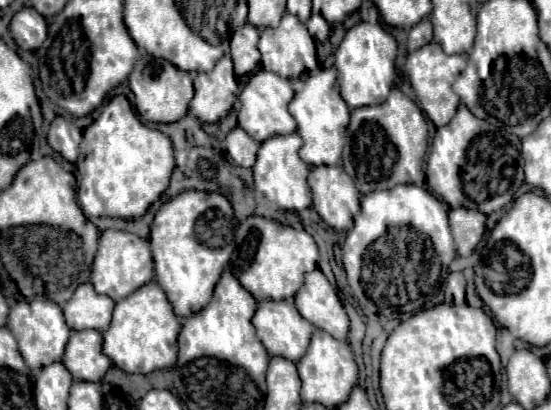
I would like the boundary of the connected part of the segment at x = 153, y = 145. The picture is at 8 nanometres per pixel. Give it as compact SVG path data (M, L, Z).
M114 96L102 114L84 130L80 144L80 156L76 162L80 184L78 184L78 204L86 216L110 216L110 218L140 218L148 206L160 198L168 188L170 176L174 170L174 152L172 142L160 130L144 126L134 114L126 96Z

